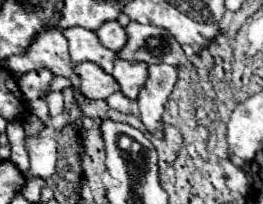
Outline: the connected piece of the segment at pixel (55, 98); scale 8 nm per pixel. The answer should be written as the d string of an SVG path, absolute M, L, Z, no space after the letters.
M50 91L46 101L48 101L48 107L50 107L50 115L52 115L52 117L60 115L60 109L64 109L64 97L62 97L62 91Z

